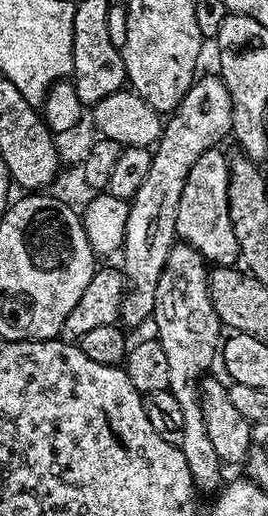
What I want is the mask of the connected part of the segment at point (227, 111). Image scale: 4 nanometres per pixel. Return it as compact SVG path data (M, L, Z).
M199 76L193 87L184 95L184 99L175 107L174 112L165 118L162 136L153 146L152 167L148 170L148 176L144 183L140 183L140 191L130 198L130 210L128 211L128 223L122 234L122 248L120 250L120 268L126 279L126 294L120 303L120 321L123 326L142 325L151 320L154 315L156 303L156 283L160 283L160 271L164 271L164 263L168 259L170 249L176 243L178 232L176 231L176 211L180 207L180 195L184 191L184 183L188 179L188 171L196 167L196 159L204 155L206 149L221 146L225 137L232 133L232 95L228 93L228 87L223 83L221 76Z

